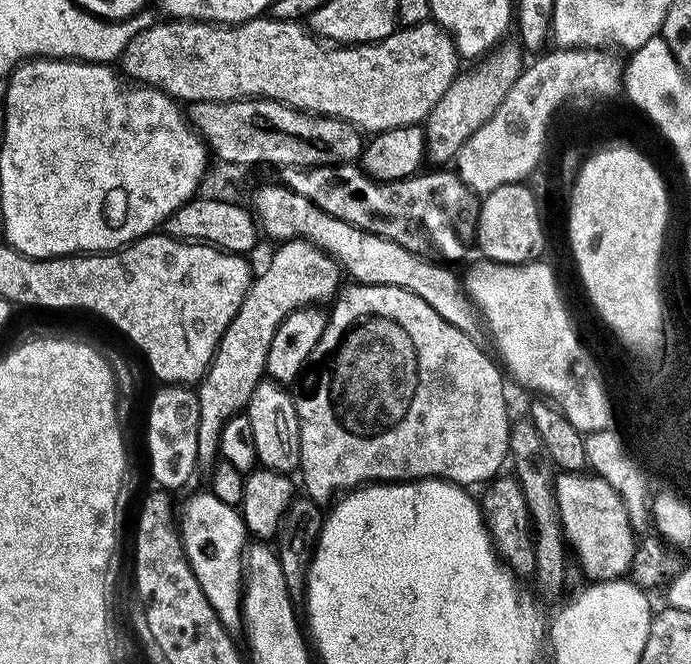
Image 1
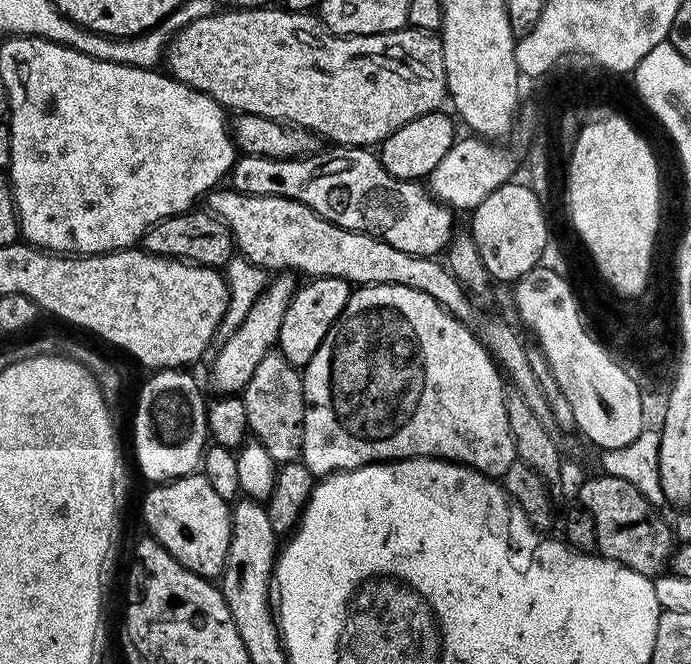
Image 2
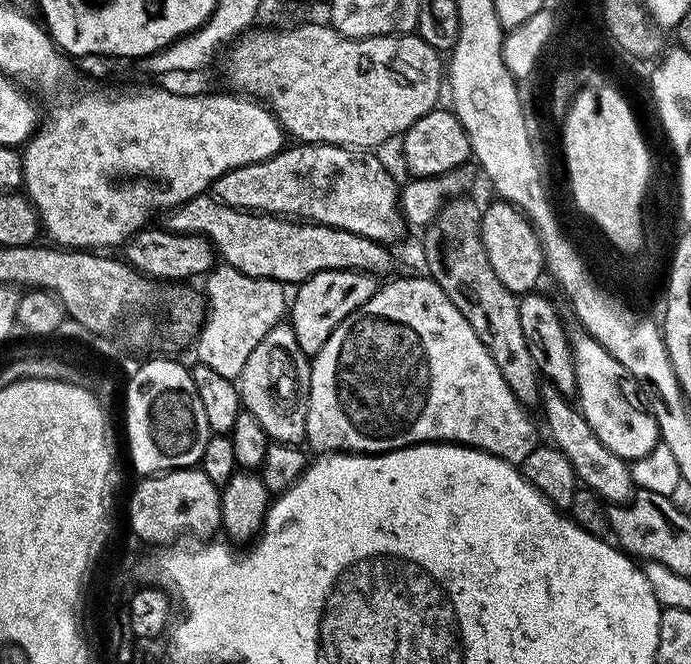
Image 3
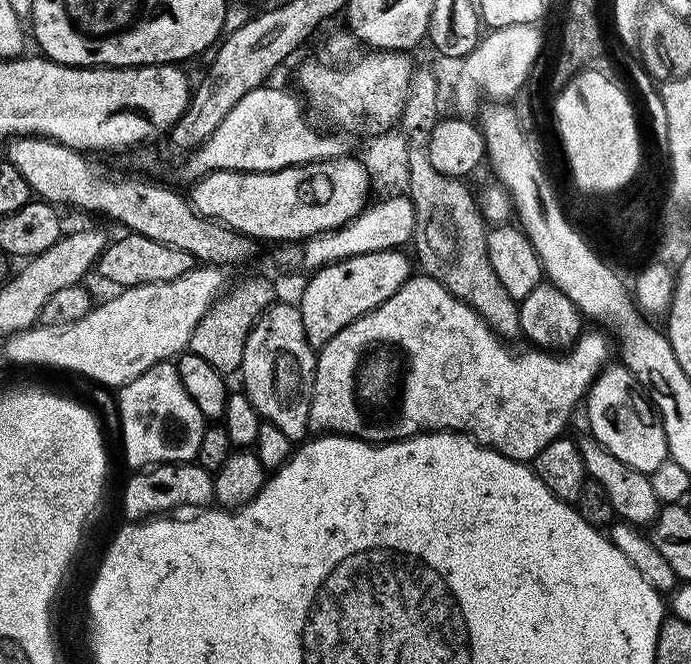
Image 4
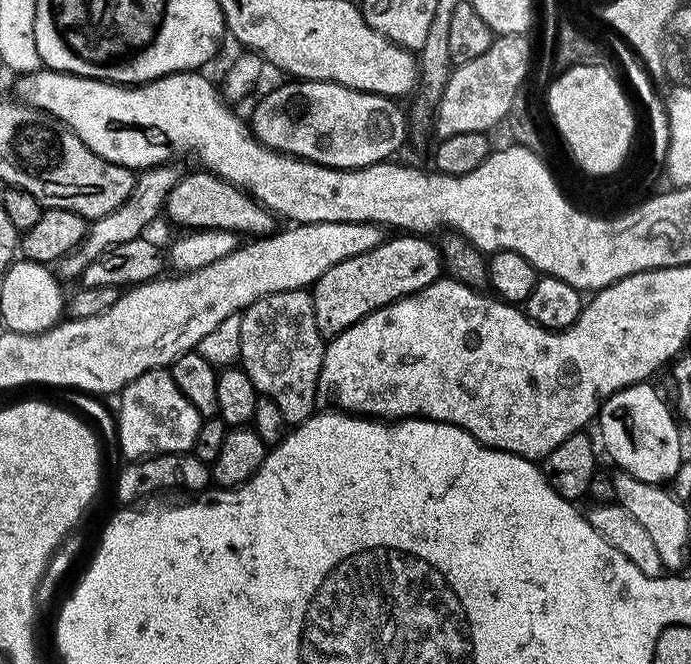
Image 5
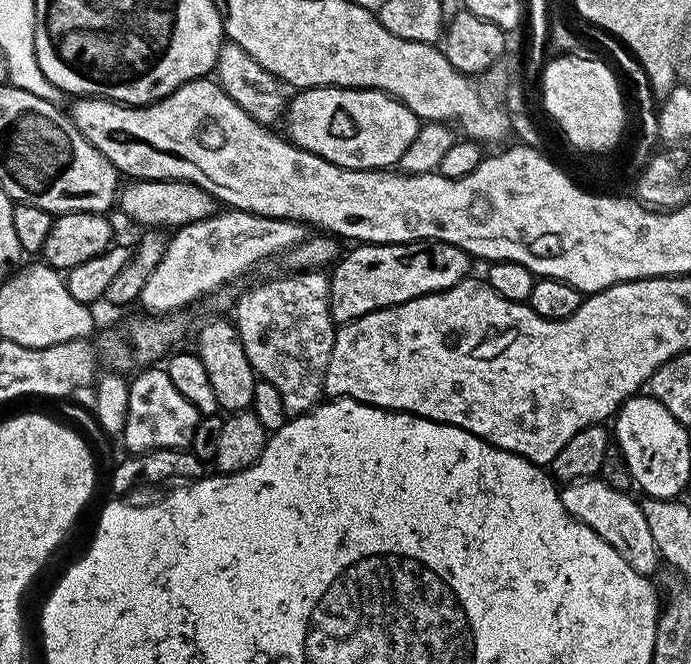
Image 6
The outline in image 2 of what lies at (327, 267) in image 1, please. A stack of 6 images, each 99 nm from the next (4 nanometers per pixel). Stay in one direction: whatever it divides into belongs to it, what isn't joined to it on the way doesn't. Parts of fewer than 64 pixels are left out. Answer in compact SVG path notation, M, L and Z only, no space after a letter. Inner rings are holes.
M292 274L273 275L242 324L223 337L224 345L215 349L216 357L212 360L212 388L216 394L225 397L243 393L250 378L254 378L254 370L258 370L258 362L262 362L262 358L277 347L286 306L290 306L292 295L298 287L295 279L297 277Z

